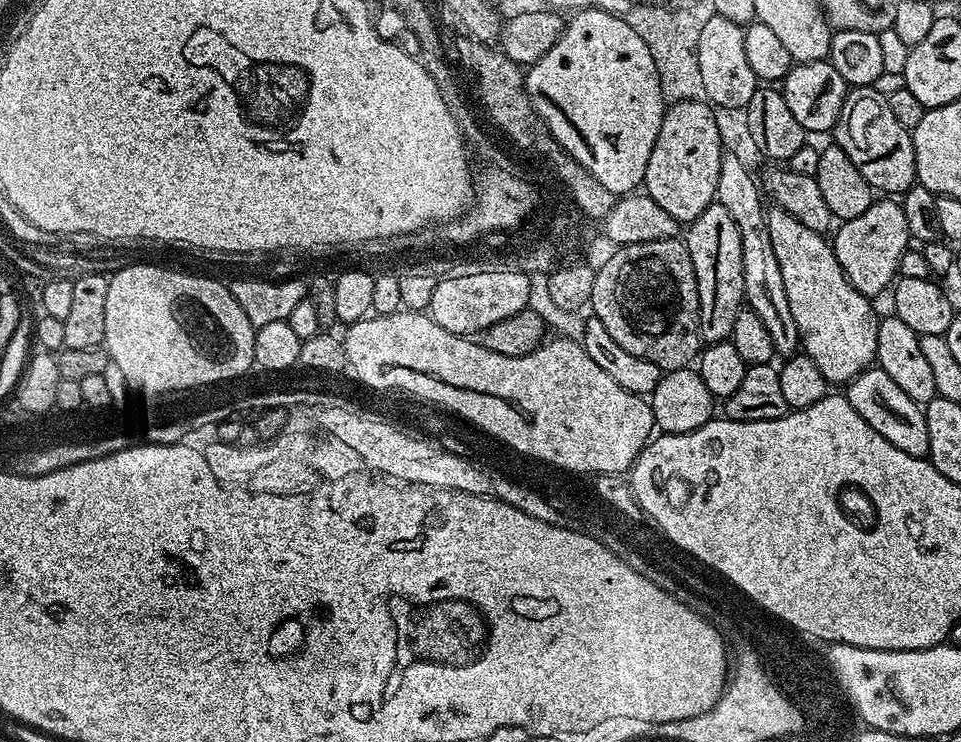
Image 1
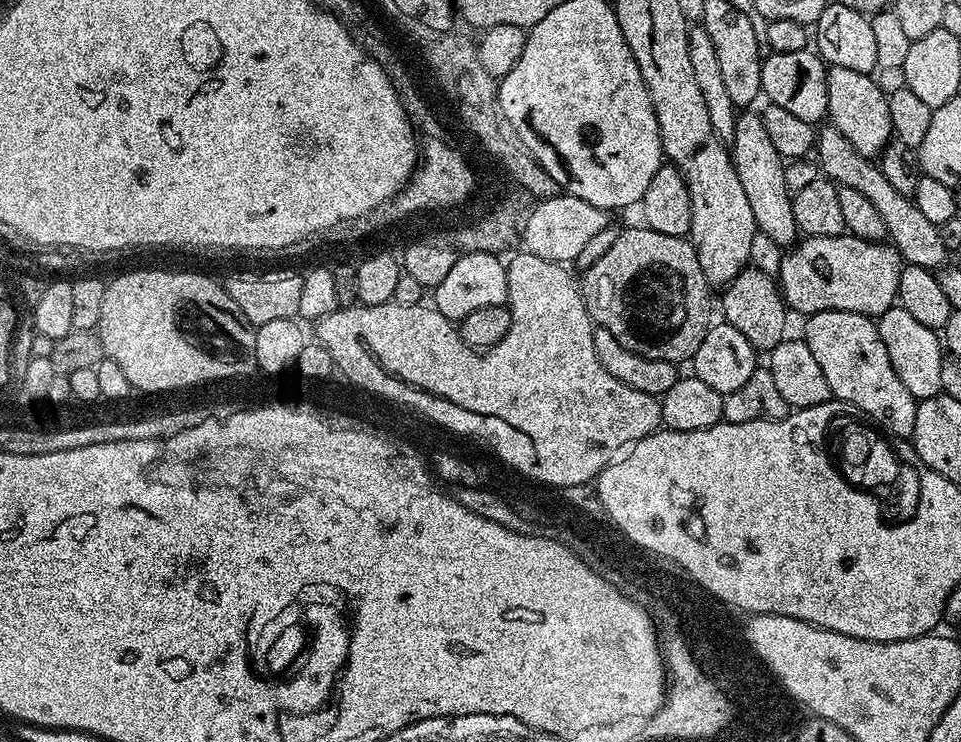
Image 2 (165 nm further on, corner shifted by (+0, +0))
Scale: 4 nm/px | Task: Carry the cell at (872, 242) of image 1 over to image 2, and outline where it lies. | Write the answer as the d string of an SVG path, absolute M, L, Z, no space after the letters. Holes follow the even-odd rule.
M851 234L810 236L785 252L778 287L793 313L846 310L879 318L897 303L902 261L891 243L863 240Z

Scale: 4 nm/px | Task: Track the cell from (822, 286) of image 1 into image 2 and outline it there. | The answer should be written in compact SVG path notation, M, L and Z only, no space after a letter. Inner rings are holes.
M744 110L739 113L736 117L736 129L734 130L734 138L730 141L730 151L732 154L732 165L734 170L738 174L738 182L742 182L742 190L746 193L746 198L750 202L750 210L754 210L754 222L756 223L759 235L764 236L768 240L773 240L776 244L788 244L784 246L792 246L797 243L798 240L798 229L796 223L794 222L794 210L792 209L792 198L793 193L789 192L786 184L786 174L784 173L786 161L784 157L778 154L778 150L774 150L773 143L770 142L769 135L766 134L766 126L764 125L763 115L759 111L752 112L756 110Z

